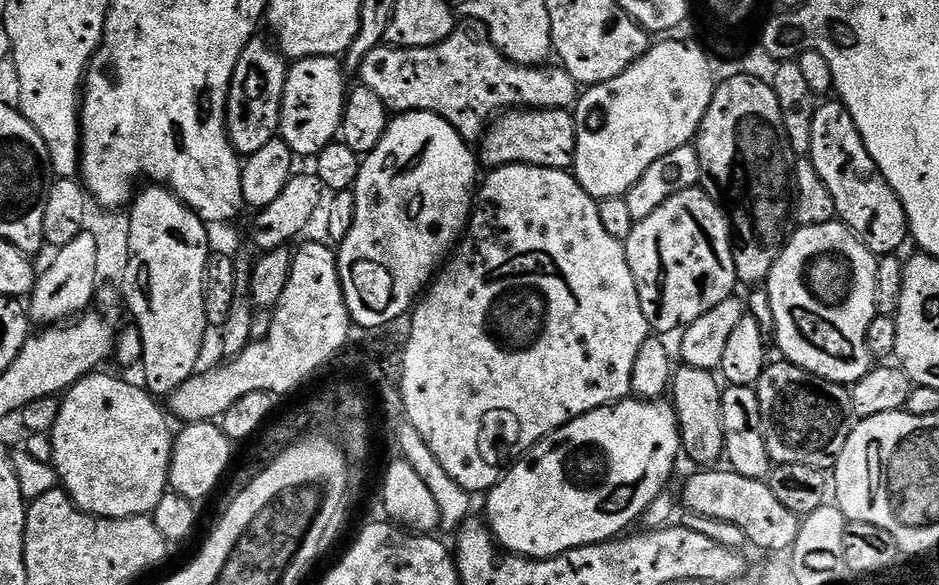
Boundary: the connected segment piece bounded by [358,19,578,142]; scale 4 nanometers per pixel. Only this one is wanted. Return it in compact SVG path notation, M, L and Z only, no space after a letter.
M465 19L457 23L450 38L429 48L381 46L370 50L358 79L393 113L429 112L450 122L462 139L476 142L502 112L525 108L568 110L577 103L575 78L563 66L548 67L528 67L508 60L495 48L486 24Z

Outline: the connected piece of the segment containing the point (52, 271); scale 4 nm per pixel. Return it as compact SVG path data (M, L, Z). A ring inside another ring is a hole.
M91 230L78 233L70 238L70 242L55 249L54 255L56 257L49 262L48 269L37 275L36 284L30 293L30 320L36 326L48 326L61 318L83 313L93 307L92 287L96 284L96 278L98 282L98 265L102 260L97 233L96 236Z

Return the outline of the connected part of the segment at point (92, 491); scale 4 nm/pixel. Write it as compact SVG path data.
M97 370L91 376L82 377L73 388L63 393L60 400L58 418L50 433L50 460L63 491L72 497L72 503L81 512L89 516L106 520L146 516L154 512L169 491L174 432L168 429L169 417L165 409L156 405L159 404L157 397L139 383L136 384L119 380L116 376L107 376L104 370Z

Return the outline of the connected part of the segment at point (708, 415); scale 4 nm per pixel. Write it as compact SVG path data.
M687 366L677 367L673 371L670 400L676 409L676 419L680 422L683 451L696 466L711 465L708 464L711 460L718 459L726 451L721 395L722 384L716 372L696 370Z

